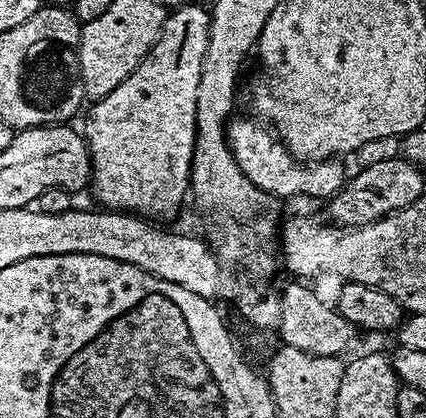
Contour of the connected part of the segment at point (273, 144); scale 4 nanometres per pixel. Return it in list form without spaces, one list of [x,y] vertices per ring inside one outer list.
[[[231,118],[228,124],[230,148],[244,177],[248,177],[261,191],[267,191],[269,195],[282,201],[292,198],[293,195],[307,195],[310,199],[326,201],[346,184],[348,172],[338,164],[341,162],[323,159],[320,163],[303,163],[290,154],[290,150],[269,126],[253,118],[238,118]]]

